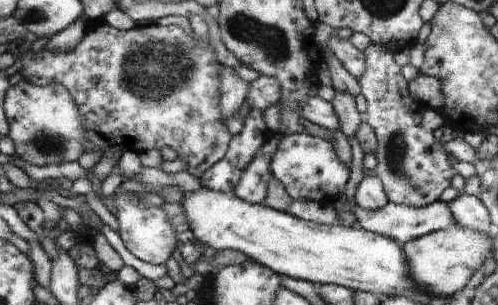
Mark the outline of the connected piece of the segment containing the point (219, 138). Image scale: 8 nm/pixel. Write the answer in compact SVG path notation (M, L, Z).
M97 18L96 20L90 20L89 27L87 29L87 35L85 39L81 41L81 45L69 53L63 53L63 51L57 51L57 53L51 53L48 48L42 51L29 51L22 57L18 57L16 69L24 76L25 80L29 80L33 85L48 86L49 84L63 84L73 94L83 117L85 117L85 125L88 129L96 131L100 135L104 136L111 142L111 146L120 146L122 149L136 150L138 154L141 152L149 152L153 149L160 150L163 147L171 147L178 158L186 164L185 171L188 171L193 177L201 179L201 175L211 169L218 161L221 161L228 153L228 148L231 146L232 135L227 129L227 123L225 117L221 117L221 73L219 73L219 65L221 63L217 59L217 53L211 43L211 37L206 35L200 38L193 29L185 31L177 25L163 26L157 23L143 24L142 26L136 26L134 29L120 30L117 29L105 21L103 18Z

